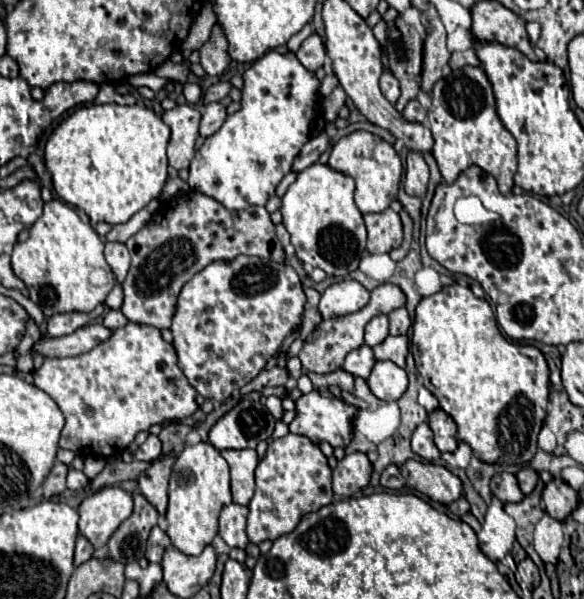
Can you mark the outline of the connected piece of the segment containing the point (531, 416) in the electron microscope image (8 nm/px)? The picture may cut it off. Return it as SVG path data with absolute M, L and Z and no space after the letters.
M452 284L426 296L416 306L412 334L412 354L422 384L438 398L440 408L450 414L458 426L458 438L470 444L474 454L484 462L498 458L508 464L526 466L536 454L536 436L546 418L550 372L542 352L530 344L512 342L502 336L492 308L486 300L472 294L468 286Z

